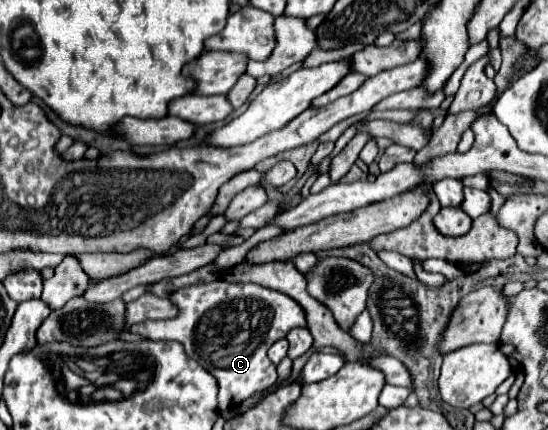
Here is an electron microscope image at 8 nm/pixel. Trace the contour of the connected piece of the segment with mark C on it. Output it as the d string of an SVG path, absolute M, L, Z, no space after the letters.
M225 280L209 284L185 286L171 294L171 302L179 308L179 316L171 320L147 320L133 324L129 332L149 340L179 342L189 358L195 358L219 384L219 410L237 408L247 398L273 386L277 380L275 364L267 358L267 350L293 328L305 328L303 308L289 296L257 286L229 284Z

